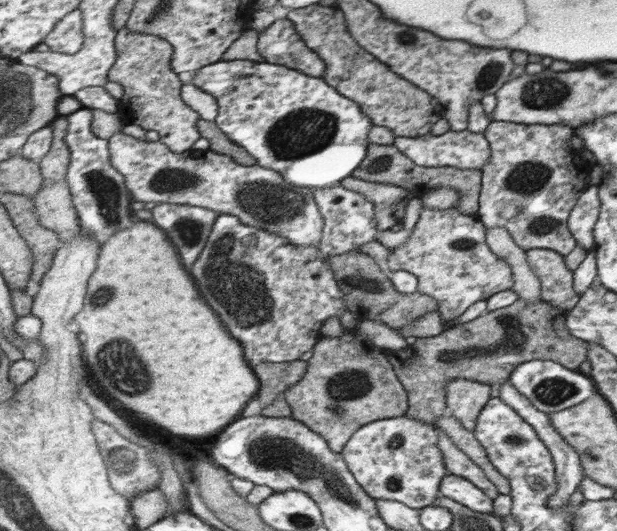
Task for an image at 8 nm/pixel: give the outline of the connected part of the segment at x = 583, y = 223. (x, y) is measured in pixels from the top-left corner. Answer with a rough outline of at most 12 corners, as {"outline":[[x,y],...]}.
{"outline":[[599,185],[589,186],[570,215],[584,249],[595,247]]}

